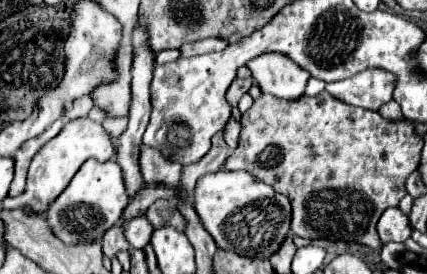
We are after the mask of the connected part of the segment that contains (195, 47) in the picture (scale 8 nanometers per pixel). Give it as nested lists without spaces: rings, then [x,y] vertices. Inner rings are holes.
[[[205,38],[205,40],[197,40],[197,42],[189,42],[189,44],[181,46],[181,56],[185,56],[185,58],[201,56],[201,54],[219,52],[225,48],[227,48],[227,42],[221,42],[219,38]]]

